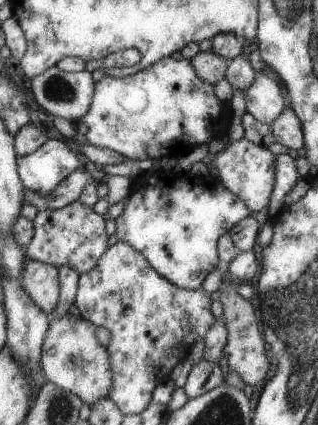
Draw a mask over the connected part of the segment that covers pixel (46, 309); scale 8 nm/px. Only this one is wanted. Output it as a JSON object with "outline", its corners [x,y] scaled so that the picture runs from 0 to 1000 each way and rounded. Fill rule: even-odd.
{"outline":[[[85,607],[69,614],[63,671],[107,718],[151,746],[179,718],[186,668],[173,626]]]}

